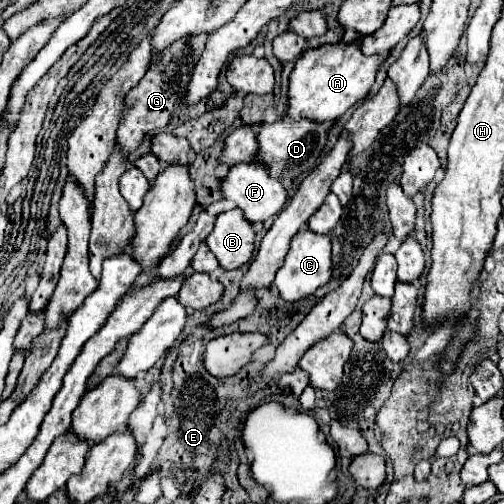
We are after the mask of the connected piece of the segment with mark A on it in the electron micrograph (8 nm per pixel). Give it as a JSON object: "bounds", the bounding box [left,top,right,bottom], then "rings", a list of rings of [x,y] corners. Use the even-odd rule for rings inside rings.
{"bounds":[285,39,383,123],"rings":[[[359,39],[353,45],[333,43],[305,51],[289,75],[285,115],[291,119],[311,119],[317,123],[335,121],[357,101],[367,97],[381,61],[383,59],[377,55],[363,55],[359,49]]]}

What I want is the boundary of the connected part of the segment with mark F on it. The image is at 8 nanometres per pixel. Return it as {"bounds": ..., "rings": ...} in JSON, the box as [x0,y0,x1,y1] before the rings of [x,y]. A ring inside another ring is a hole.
{"bounds":[219,163,287,223],"rings":[[[241,163],[241,165],[231,167],[229,173],[221,179],[219,191],[225,199],[231,199],[245,213],[249,223],[263,223],[275,217],[287,201],[287,191],[283,189],[281,181],[269,177],[267,167],[261,163]]]}

